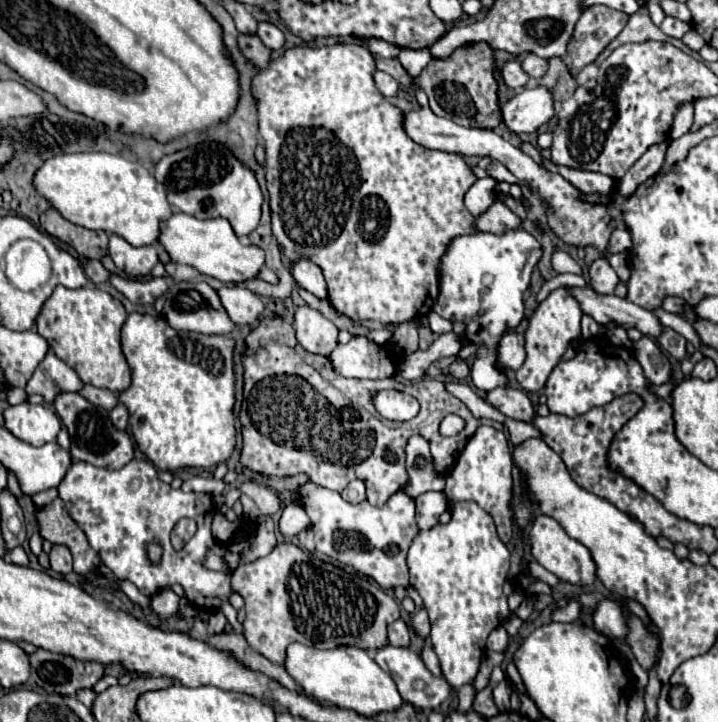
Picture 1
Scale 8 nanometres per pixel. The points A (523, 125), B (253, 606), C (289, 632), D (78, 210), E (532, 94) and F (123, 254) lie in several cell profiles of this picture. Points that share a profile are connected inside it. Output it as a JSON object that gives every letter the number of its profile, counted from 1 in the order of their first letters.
{"A":1,"B":2,"C":2,"D":3,"E":1,"F":4}

